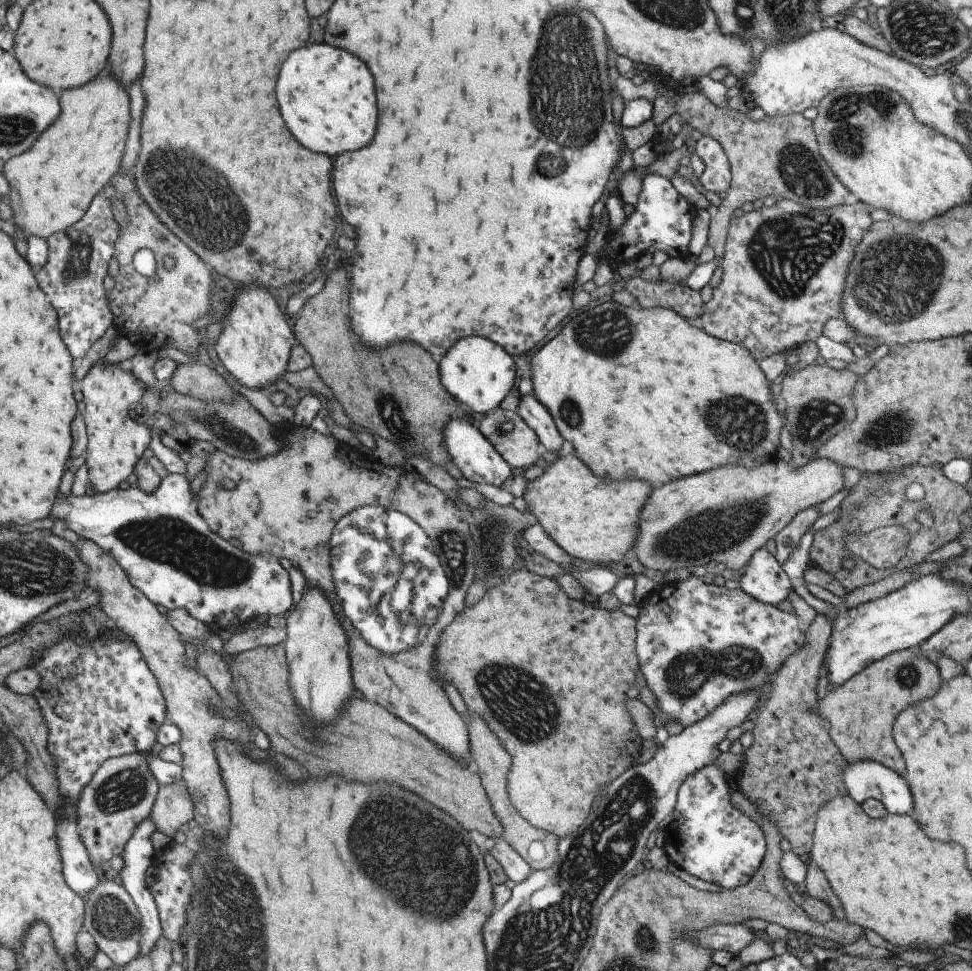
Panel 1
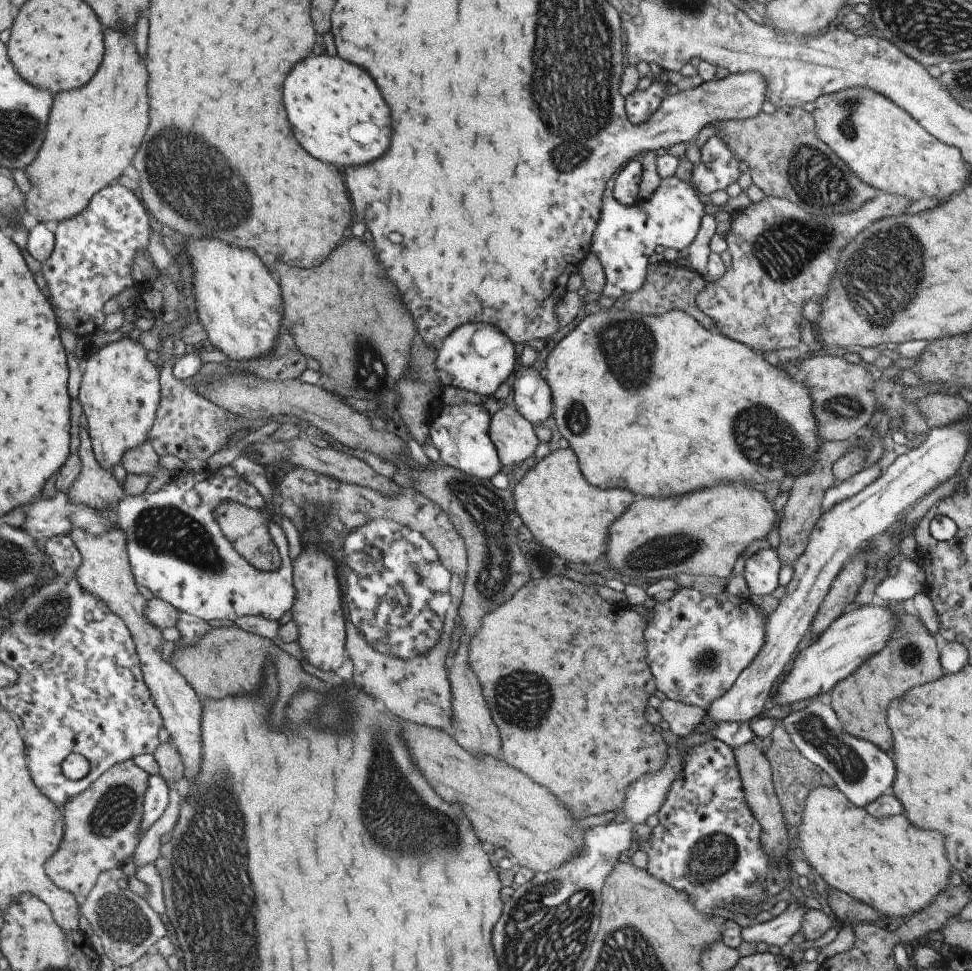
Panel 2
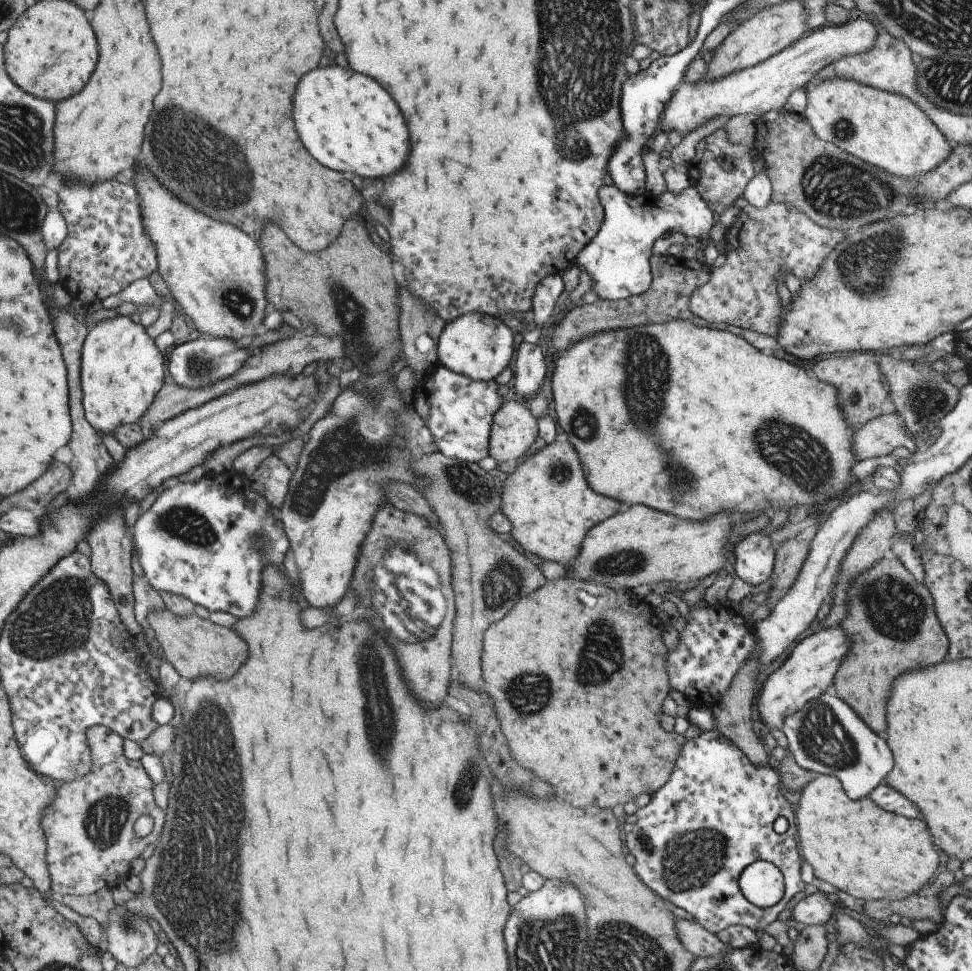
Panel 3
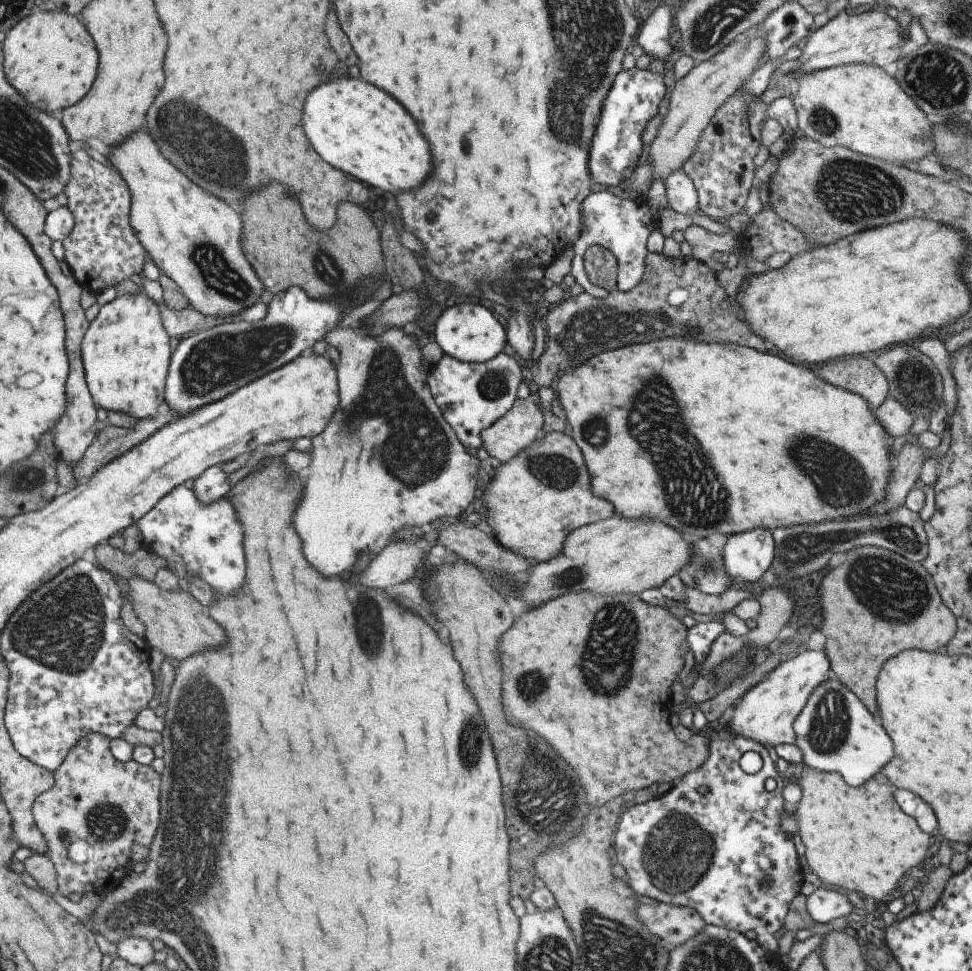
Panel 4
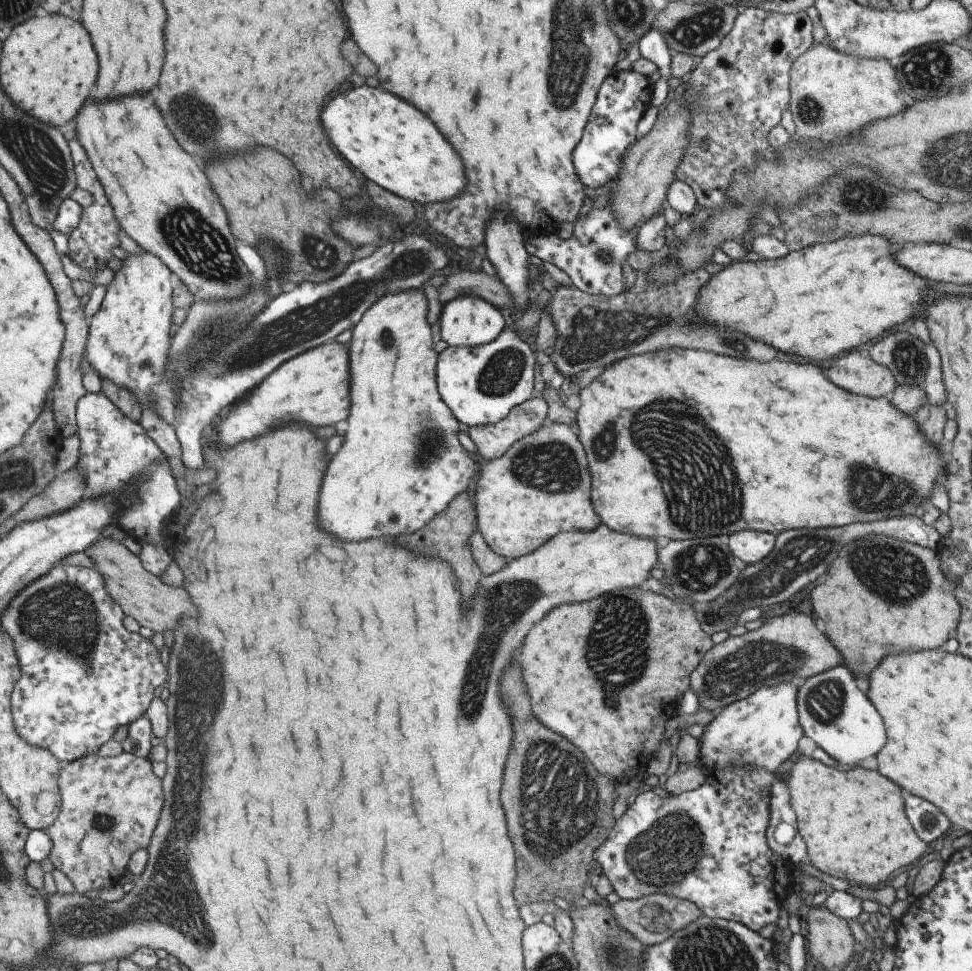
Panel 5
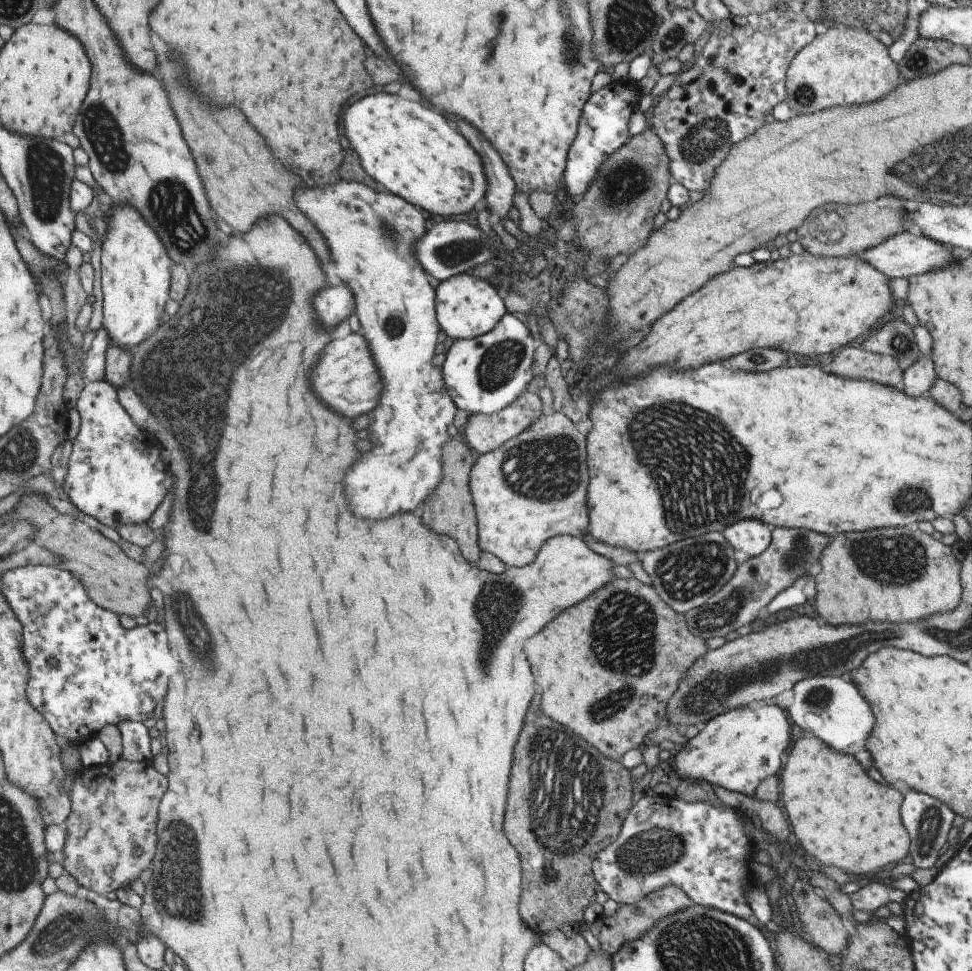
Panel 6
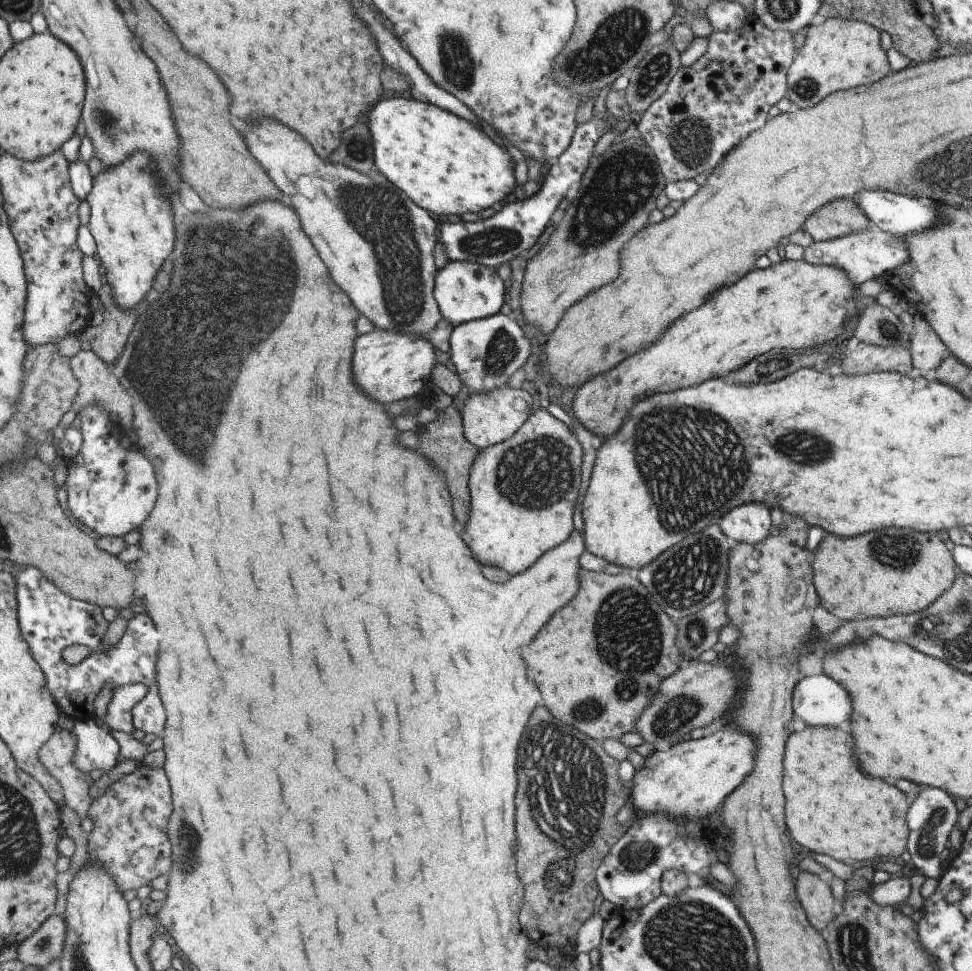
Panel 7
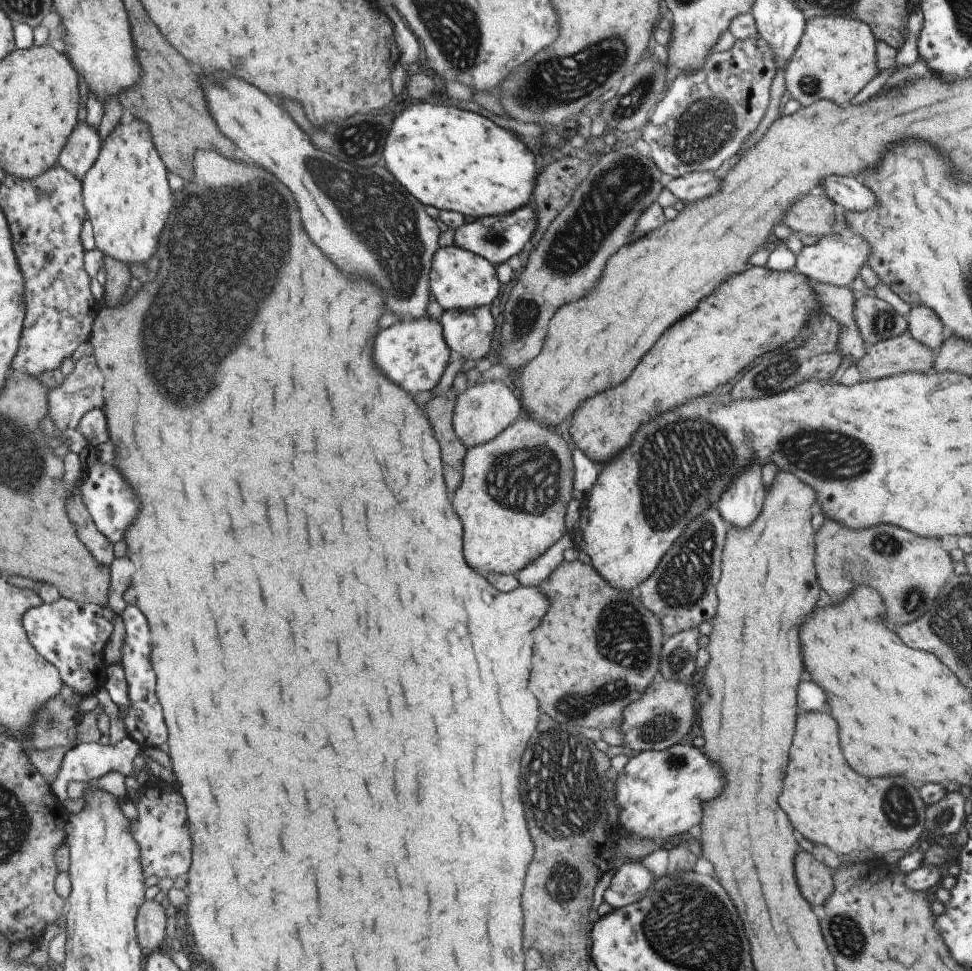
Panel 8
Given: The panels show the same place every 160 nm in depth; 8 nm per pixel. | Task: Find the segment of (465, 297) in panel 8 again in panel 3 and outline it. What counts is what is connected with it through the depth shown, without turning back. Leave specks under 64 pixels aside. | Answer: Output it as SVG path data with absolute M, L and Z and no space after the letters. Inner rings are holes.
M478 312L462 314L444 323L436 342L437 364L470 379L502 380L506 377L507 364L513 354L513 331L510 323L493 315Z

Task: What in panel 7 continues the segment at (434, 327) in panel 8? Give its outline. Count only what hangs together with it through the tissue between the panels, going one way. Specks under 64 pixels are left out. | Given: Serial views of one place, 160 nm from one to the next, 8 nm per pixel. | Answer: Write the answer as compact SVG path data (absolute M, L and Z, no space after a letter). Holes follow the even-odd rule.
M375 330L373 334L361 336L361 342L357 342L357 358L353 358L353 370L357 370L357 382L361 382L361 388L385 404L420 396L426 383L430 382L433 364L435 352L428 338L391 330Z

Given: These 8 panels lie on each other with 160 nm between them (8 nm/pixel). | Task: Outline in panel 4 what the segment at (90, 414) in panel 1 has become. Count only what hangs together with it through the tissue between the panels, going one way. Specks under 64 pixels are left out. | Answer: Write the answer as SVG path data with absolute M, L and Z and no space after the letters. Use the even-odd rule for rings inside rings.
M141 287L139 290L137 294L119 292L112 301L101 307L82 342L82 354L88 385L99 407L106 412L122 412L139 419L150 419L166 402L166 385L176 342L163 326L161 306Z

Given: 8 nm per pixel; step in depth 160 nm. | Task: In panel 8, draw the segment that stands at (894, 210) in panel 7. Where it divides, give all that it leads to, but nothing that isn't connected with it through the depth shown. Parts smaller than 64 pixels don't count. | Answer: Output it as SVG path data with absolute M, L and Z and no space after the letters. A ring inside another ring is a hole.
M829 176L823 178L818 188L830 201L839 204L851 212L861 212L876 205L873 194L863 188L861 182L847 176Z

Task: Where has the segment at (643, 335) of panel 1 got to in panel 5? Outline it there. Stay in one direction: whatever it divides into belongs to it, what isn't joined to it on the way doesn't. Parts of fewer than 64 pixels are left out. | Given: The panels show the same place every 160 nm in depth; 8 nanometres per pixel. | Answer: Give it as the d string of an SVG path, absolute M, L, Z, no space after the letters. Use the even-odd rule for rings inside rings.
M670 347L614 362L607 366L589 386L577 390L577 394L581 405L576 411L576 425L579 430L579 442L583 444L589 462L593 510L600 524L605 525L609 530L644 539L667 538L667 540L680 541L712 537L717 534L730 535L743 529L775 536L787 529L829 528L829 526L845 526L853 522L871 523L913 515L921 504L924 508L927 504L931 506L931 488L935 482L943 486L942 482L946 474L944 469L946 462L937 455L937 447L924 437L913 416L893 407L889 397L866 397L837 388L813 364L799 364L785 360L771 360L767 364L759 364L753 360L751 362L735 360L735 358L731 360L727 356L719 356L701 349ZM649 406L653 406L653 414L639 414Z

